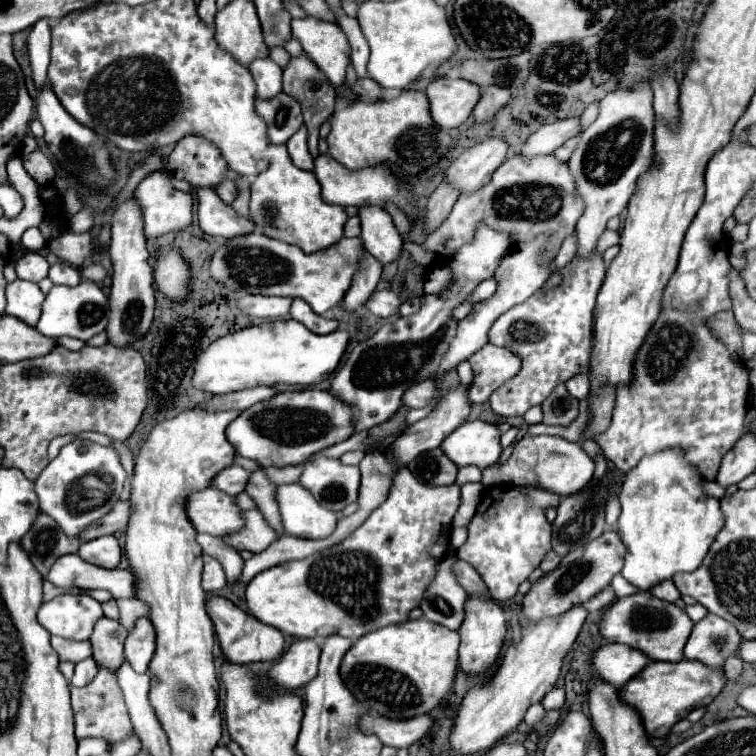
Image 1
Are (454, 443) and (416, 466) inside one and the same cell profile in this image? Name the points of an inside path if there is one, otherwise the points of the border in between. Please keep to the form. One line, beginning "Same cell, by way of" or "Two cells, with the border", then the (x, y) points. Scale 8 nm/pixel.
Two cells, with the border (441, 448), (442, 451), (446, 453), (446, 455), (459, 468)

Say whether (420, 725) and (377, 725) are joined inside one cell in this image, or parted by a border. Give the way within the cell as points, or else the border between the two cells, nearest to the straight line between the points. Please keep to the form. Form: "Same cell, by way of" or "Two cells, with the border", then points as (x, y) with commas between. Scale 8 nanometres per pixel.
Same cell, by way of (398, 728)

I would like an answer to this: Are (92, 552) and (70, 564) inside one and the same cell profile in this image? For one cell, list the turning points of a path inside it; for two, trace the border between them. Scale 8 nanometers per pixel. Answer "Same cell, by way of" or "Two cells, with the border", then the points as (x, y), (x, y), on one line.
Two cells, with the border (78, 554), (84, 561), (87, 561), (92, 565), (97, 565), (98, 567), (103, 567), (106, 569), (119, 568)

